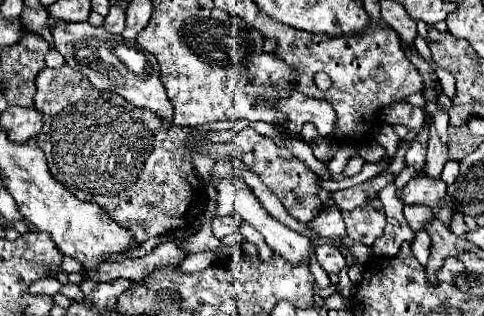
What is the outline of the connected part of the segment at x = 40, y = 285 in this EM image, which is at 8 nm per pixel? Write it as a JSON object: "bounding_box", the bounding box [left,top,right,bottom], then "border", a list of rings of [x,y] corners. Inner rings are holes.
{"bounding_box":[30,278,62,296],"border":[[[40,278],[36,282],[30,284],[30,294],[48,294],[48,296],[54,296],[58,294],[62,288],[62,284],[56,280],[56,278]]]}

